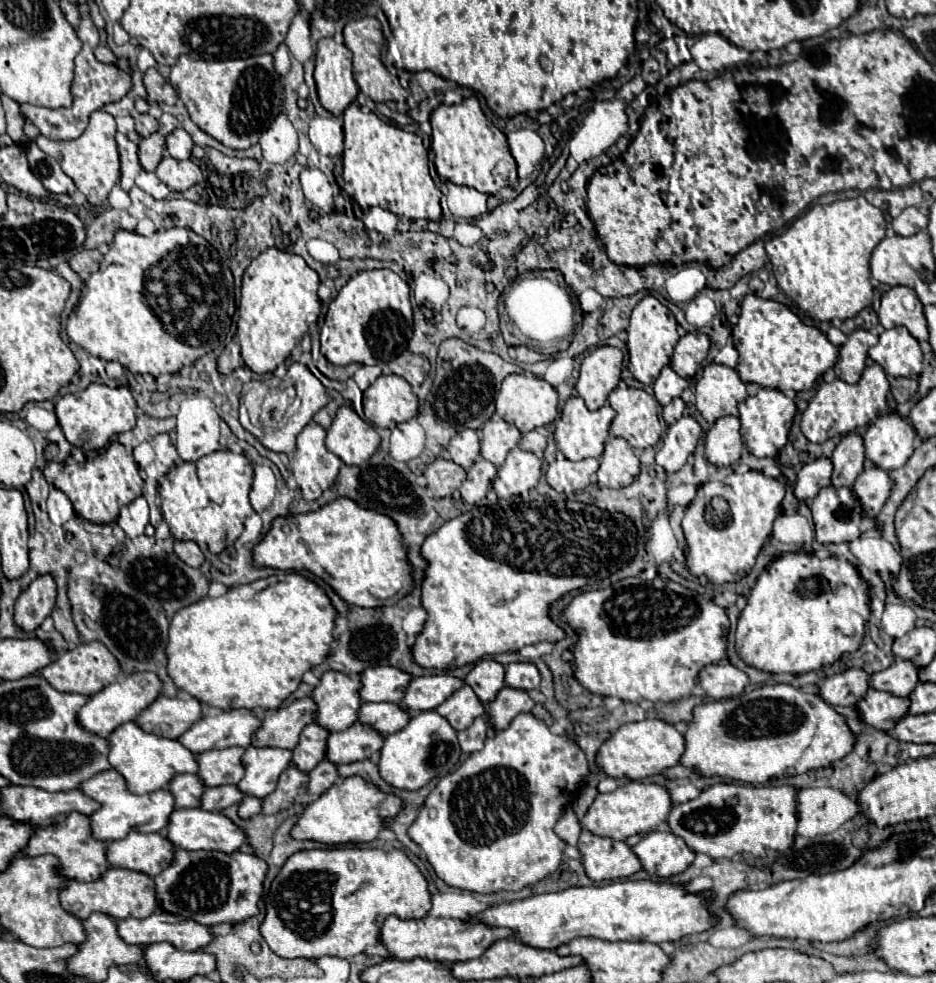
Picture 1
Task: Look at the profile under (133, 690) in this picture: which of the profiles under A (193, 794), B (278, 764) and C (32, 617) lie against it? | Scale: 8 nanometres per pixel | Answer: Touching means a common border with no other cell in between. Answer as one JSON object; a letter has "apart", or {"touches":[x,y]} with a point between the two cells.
{"A":"apart","B":"apart","C":"apart"}

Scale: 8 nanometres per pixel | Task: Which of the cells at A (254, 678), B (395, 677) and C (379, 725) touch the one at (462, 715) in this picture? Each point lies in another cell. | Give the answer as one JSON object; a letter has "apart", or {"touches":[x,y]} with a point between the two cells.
{"A":"apart","B":"apart","C":"apart"}

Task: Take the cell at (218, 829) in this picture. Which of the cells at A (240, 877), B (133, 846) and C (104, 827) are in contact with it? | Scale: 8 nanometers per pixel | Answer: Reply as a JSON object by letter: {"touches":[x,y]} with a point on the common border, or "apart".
{"A":{"touches":[207,850]},"B":{"touches":[169,841]},"C":{"touches":[168,820]}}

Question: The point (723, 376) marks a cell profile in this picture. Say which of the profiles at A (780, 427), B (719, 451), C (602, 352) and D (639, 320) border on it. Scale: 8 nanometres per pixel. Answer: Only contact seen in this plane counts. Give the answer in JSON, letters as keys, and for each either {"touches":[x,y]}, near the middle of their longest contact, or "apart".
{"A":{"touches":[738,406]},"B":{"touches":[722,417]},"C":"apart","D":"apart"}

